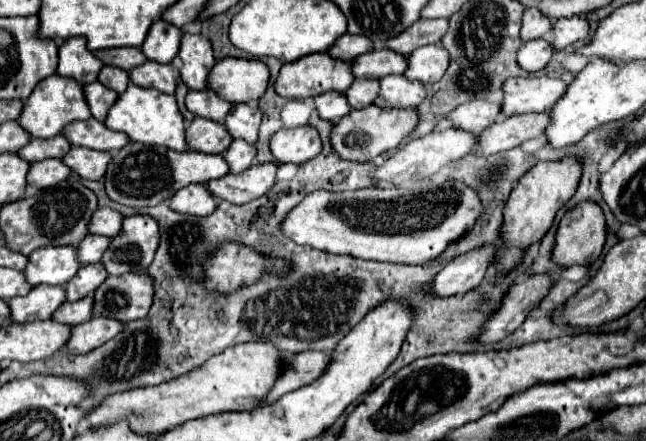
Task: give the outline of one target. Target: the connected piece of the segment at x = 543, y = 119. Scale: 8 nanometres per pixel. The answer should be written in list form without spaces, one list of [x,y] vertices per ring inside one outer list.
[[[531,112],[501,118],[495,124],[491,124],[491,128],[483,130],[475,154],[489,156],[503,150],[511,150],[531,138],[541,136],[545,126],[547,126],[547,112],[535,112],[535,114]]]

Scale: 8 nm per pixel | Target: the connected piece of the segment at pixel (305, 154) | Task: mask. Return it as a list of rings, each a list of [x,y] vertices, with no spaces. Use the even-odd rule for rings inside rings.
[[[305,124],[303,128],[281,128],[271,138],[271,152],[279,162],[303,164],[323,150],[317,128]]]

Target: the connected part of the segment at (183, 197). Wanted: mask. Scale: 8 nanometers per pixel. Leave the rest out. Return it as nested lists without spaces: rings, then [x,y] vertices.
[[[189,184],[187,188],[181,188],[173,198],[171,198],[171,208],[181,212],[181,214],[191,214],[191,216],[207,216],[215,212],[217,200],[207,192],[203,184]]]

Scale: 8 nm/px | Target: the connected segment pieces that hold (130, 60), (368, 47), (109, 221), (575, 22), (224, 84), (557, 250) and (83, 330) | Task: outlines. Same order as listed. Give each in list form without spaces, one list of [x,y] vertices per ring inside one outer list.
[[[107,48],[107,50],[99,50],[95,52],[95,56],[109,66],[117,66],[117,68],[125,68],[127,72],[139,64],[145,64],[147,58],[143,56],[143,52],[139,48]]]
[[[343,34],[327,52],[333,56],[333,58],[339,58],[339,60],[355,60],[357,56],[365,54],[365,52],[371,52],[373,50],[373,42],[367,40],[367,36],[353,36],[353,34]]]
[[[97,208],[91,222],[89,222],[89,232],[91,234],[103,234],[103,236],[117,236],[121,228],[123,216],[113,210],[113,208]]]
[[[571,16],[559,18],[553,24],[553,46],[555,50],[563,50],[577,40],[585,40],[589,36],[589,22],[585,16]]]
[[[223,58],[209,74],[209,88],[231,104],[259,100],[269,84],[269,68],[261,60]]]
[[[581,202],[575,208],[571,208],[559,222],[551,262],[557,264],[559,268],[569,268],[577,264],[591,266],[601,256],[603,244],[605,244],[605,216],[601,208],[595,202]]]
[[[95,316],[83,324],[73,326],[71,340],[67,342],[67,350],[71,354],[87,354],[93,348],[99,348],[99,344],[105,344],[107,340],[115,338],[121,330],[123,330],[123,322],[105,316]]]

